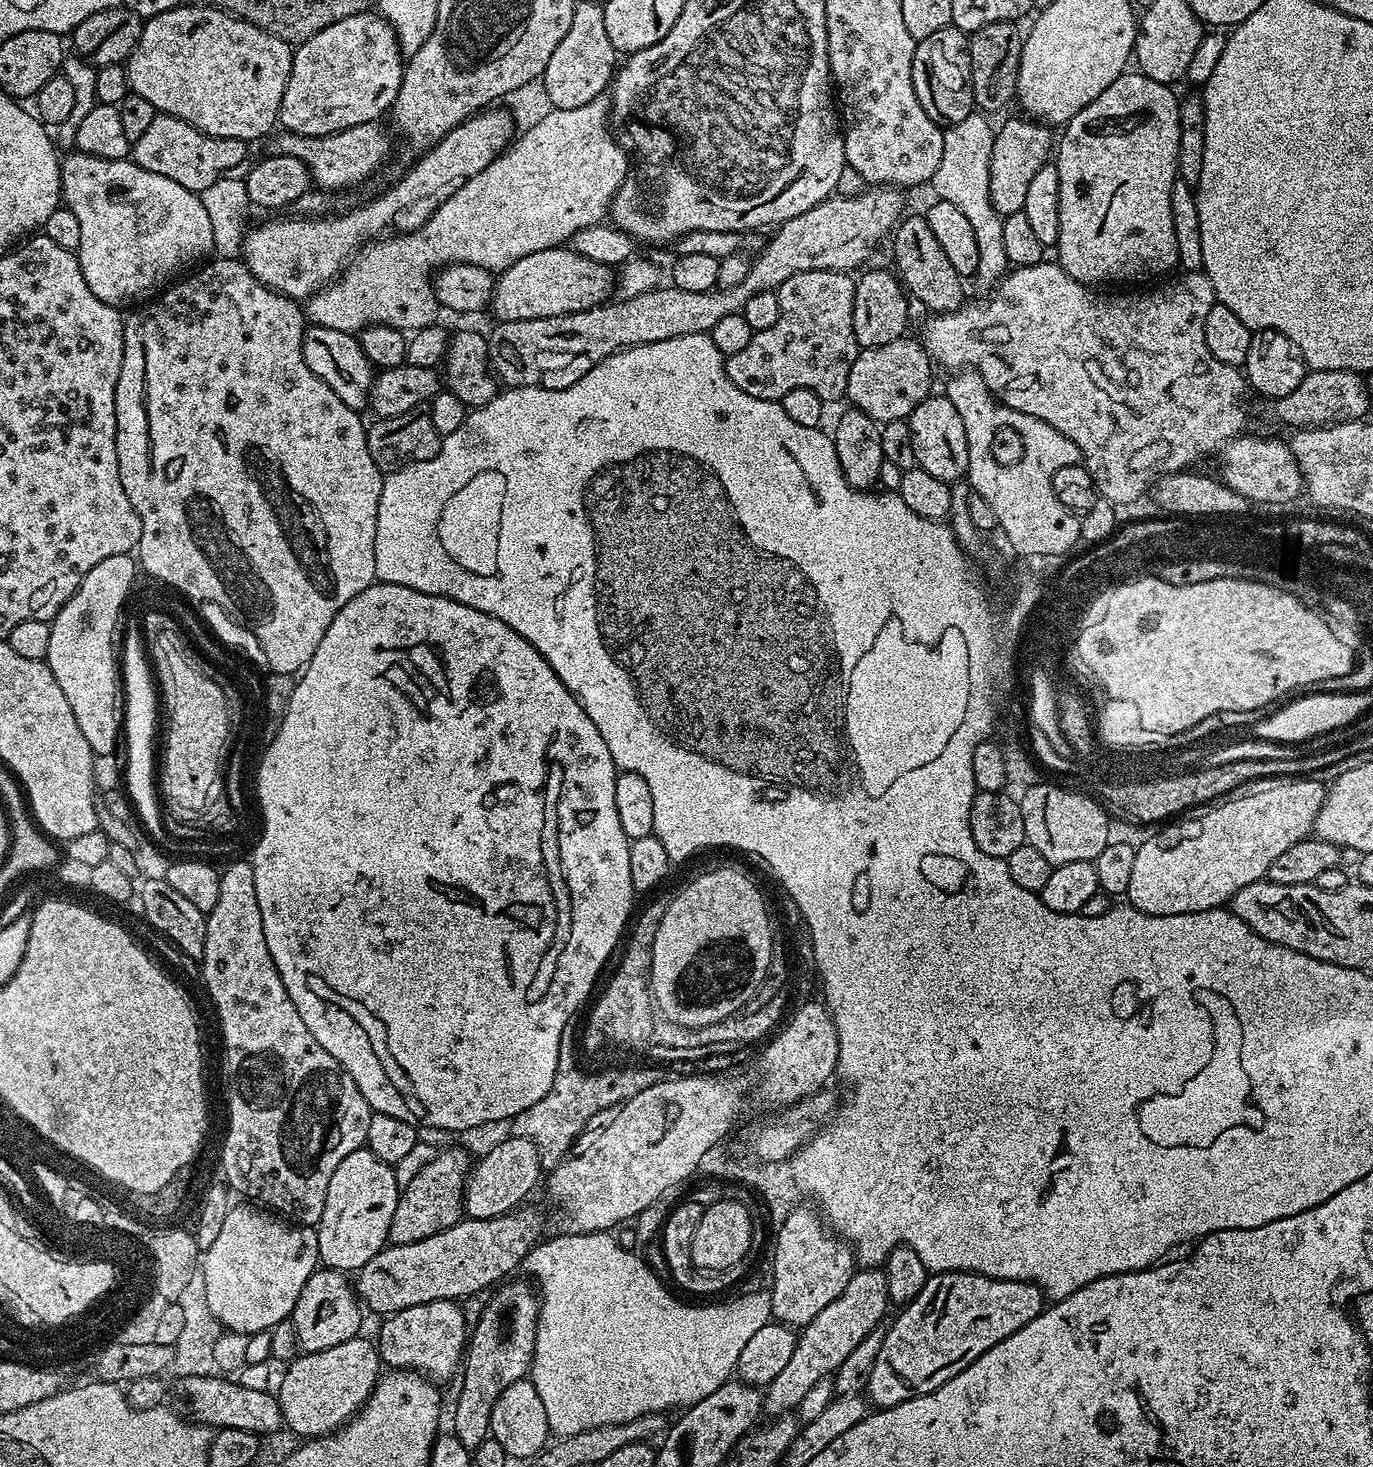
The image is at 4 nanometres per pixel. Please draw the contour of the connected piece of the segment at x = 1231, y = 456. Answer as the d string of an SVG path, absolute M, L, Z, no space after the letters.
M1241 434L1233 436L1224 444L1220 456L1219 479L1224 485L1242 498L1256 504L1284 504L1302 492L1302 477L1300 467L1291 447L1280 440L1263 440L1260 436Z

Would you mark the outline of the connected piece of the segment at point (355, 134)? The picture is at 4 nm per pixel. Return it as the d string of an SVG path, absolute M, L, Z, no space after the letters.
M373 122L362 126L350 126L341 132L325 136L299 136L293 132L276 130L267 141L269 156L293 156L307 166L312 184L320 190L352 188L360 184L384 159L392 148L392 140L383 123Z

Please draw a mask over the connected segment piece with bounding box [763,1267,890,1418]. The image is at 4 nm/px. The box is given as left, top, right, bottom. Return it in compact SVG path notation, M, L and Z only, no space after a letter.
M879 1267L853 1271L846 1290L842 1290L842 1294L834 1298L834 1302L830 1302L822 1314L818 1314L818 1318L803 1325L790 1362L786 1362L782 1374L778 1374L778 1378L766 1386L763 1411L775 1418L796 1410L816 1382L836 1373L838 1366L842 1366L842 1362L846 1362L846 1357L854 1351L854 1346L858 1346L866 1334L881 1327L880 1319L887 1314L888 1308L890 1301L883 1271Z

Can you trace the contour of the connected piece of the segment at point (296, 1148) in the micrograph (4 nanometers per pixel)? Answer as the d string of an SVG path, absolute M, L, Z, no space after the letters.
M231 861L225 863L228 873L221 876L218 886L218 902L214 910L206 913L206 946L204 947L204 984L208 987L208 996L216 1003L216 1016L220 1019L220 1032L224 1035L224 1076L228 1079L228 1133L224 1136L224 1149L219 1149L219 1159L226 1170L228 1187L233 1193L241 1192L249 1196L249 1201L287 1218L300 1226L315 1226L320 1223L322 1210L326 1206L326 1190L330 1190L330 1178L334 1178L334 1170L338 1170L338 1162L346 1158L346 1154L354 1154L354 1150L366 1145L366 1130L370 1127L372 1107L362 1098L362 1090L354 1086L354 1078L342 1070L342 1066L306 1030L306 1022L302 1022L294 1002L290 1002L290 994L286 994L286 986L282 986L282 978L274 966L274 958L270 958L270 950L266 946L266 934L262 934L262 910L258 910L258 894L254 891L254 870L245 863Z

